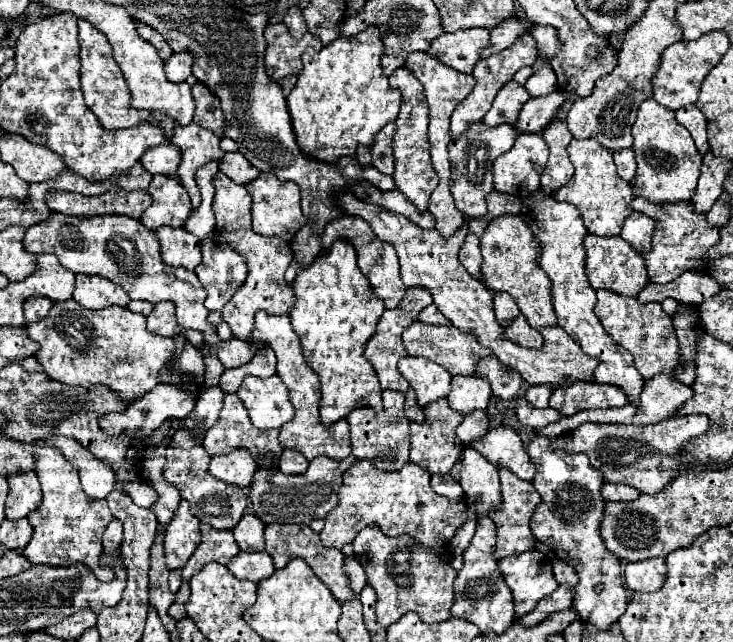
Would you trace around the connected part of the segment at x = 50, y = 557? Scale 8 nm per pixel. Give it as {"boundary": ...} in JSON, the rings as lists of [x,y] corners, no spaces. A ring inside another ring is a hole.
{"boundary":[[[51,446],[35,448],[33,458],[35,458],[35,474],[43,488],[43,504],[39,506],[39,510],[27,516],[29,524],[33,526],[33,538],[23,550],[23,556],[31,564],[45,564],[53,568],[83,564],[89,566],[89,570],[93,570],[93,574],[101,582],[113,580],[115,572],[99,562],[103,554],[101,538],[107,524],[113,518],[109,506],[105,506],[105,500],[95,500],[85,494],[79,482],[77,468],[57,448]]]}

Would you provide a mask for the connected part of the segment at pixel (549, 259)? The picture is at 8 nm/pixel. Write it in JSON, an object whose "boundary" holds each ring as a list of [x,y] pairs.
{"boundary":[[[537,190],[531,196],[523,198],[521,218],[531,228],[533,238],[541,246],[537,264],[545,270],[545,274],[551,280],[551,302],[559,326],[583,348],[585,354],[601,358],[601,364],[595,370],[595,380],[599,384],[611,384],[621,388],[627,394],[627,402],[637,404],[639,402],[637,398],[643,390],[643,378],[639,370],[633,366],[631,354],[625,348],[615,346],[615,342],[611,342],[611,338],[605,334],[603,326],[599,324],[593,312],[595,290],[591,288],[585,274],[585,248],[583,248],[583,238],[587,236],[587,228],[583,226],[579,210],[575,206],[553,200],[543,190]]]}

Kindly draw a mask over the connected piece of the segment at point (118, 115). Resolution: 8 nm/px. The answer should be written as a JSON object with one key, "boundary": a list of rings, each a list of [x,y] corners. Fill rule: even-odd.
{"boundary":[[[79,20],[79,44],[81,44],[81,92],[85,96],[85,104],[93,110],[93,114],[99,118],[101,126],[105,130],[123,130],[131,126],[139,126],[143,122],[151,122],[161,128],[163,136],[167,140],[173,138],[173,126],[175,122],[161,112],[147,112],[147,110],[135,110],[131,106],[131,94],[125,84],[123,72],[117,66],[113,58],[113,50],[99,30],[89,26],[85,20]]]}

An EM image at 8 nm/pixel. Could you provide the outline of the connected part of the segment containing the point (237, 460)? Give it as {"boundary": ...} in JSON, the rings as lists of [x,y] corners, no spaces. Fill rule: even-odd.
{"boundary":[[[233,450],[231,454],[211,458],[209,474],[217,480],[235,484],[239,488],[247,488],[257,466],[247,450]]]}

